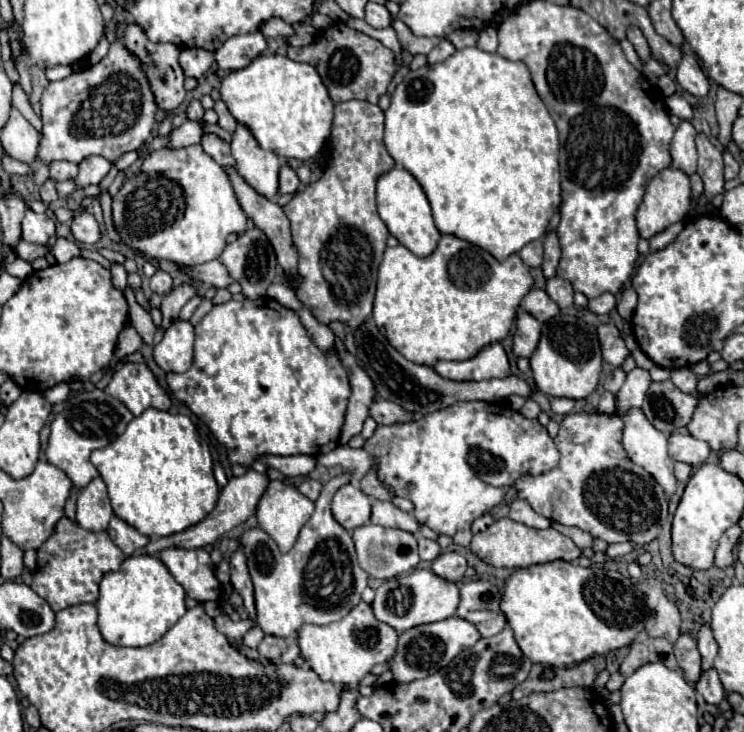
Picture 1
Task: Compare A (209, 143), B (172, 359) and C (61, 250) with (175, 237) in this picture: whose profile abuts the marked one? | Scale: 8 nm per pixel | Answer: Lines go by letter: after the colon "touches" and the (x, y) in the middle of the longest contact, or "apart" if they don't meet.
A: touches (210, 155)
B: apart
C: apart

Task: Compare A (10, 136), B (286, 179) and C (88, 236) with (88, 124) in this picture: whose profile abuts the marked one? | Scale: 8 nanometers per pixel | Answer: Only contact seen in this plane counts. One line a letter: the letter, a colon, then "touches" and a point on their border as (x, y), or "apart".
A: touches (38, 145)
B: apart
C: apart

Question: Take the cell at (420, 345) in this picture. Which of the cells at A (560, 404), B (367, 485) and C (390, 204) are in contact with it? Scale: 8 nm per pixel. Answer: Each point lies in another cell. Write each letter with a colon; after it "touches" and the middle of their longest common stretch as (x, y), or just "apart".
A: apart
B: apart
C: touches (419, 255)

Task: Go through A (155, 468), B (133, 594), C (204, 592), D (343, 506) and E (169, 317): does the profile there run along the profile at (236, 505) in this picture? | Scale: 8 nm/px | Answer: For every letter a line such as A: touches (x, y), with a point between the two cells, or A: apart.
A: touches (191, 525)
B: touches (150, 553)
C: touches (179, 547)
D: apart
E: apart

